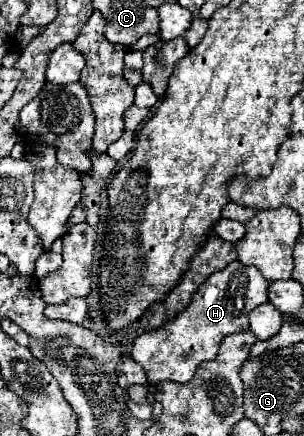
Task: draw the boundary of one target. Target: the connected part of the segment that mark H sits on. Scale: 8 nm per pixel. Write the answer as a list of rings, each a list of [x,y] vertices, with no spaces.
[[[238,260],[230,262],[224,270],[214,272],[204,284],[198,286],[190,306],[182,314],[158,330],[140,334],[134,342],[132,358],[144,368],[150,384],[164,380],[190,382],[200,362],[214,360],[218,356],[222,338],[234,332],[250,330],[248,314],[256,306],[268,302],[268,286],[268,280],[264,280],[258,268],[244,266]]]

